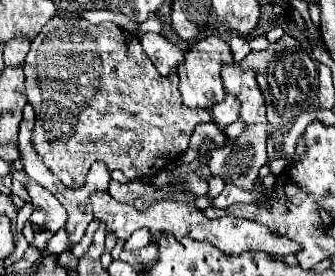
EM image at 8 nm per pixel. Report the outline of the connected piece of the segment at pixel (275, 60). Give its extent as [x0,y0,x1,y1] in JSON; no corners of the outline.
[240,33,318,131]

